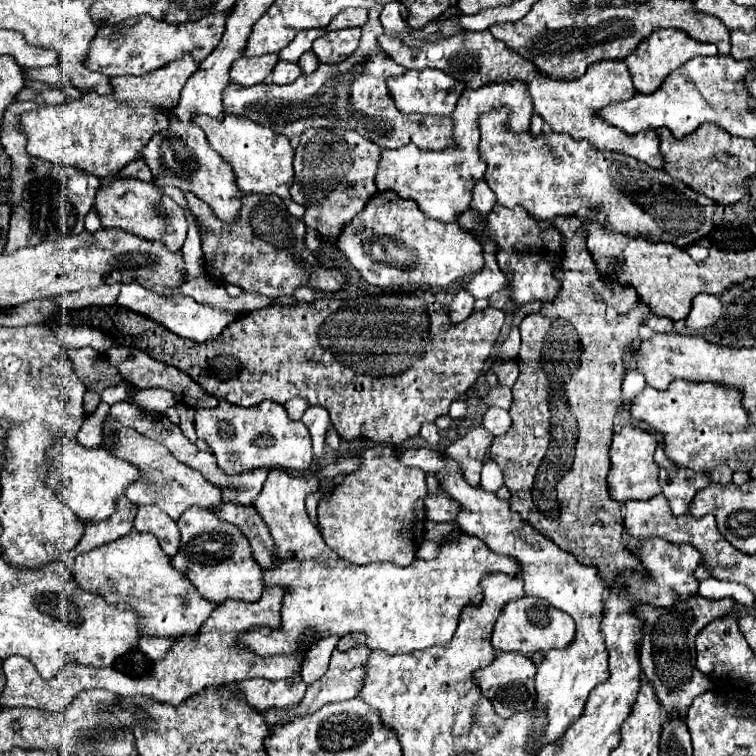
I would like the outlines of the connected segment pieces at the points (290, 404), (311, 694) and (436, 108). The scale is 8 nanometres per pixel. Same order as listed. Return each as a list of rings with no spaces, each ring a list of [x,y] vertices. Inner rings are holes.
[[[292,397],[290,401],[284,403],[284,409],[286,409],[286,413],[288,413],[288,417],[290,417],[292,421],[300,421],[302,415],[304,415],[304,411],[306,411],[308,407],[310,407],[310,403],[308,403],[308,399],[304,399],[304,397]]]
[[[366,645],[354,647],[350,653],[348,653],[348,651],[334,651],[332,657],[330,657],[330,667],[328,667],[328,671],[326,671],[318,681],[314,681],[314,683],[308,687],[302,703],[300,703],[300,705],[292,705],[288,711],[282,711],[282,709],[268,709],[268,711],[264,711],[262,715],[264,715],[266,723],[270,723],[272,727],[274,727],[274,725],[282,725],[282,723],[290,723],[290,721],[296,719],[296,717],[304,717],[304,715],[308,715],[308,713],[314,713],[316,709],[320,709],[320,707],[326,705],[326,703],[352,699],[352,697],[360,691],[362,681],[364,681],[364,677],[366,677],[366,661],[368,661],[370,653],[372,653],[372,651],[370,651]]]
[[[424,69],[424,71],[406,71],[404,75],[386,79],[388,93],[396,101],[396,107],[402,113],[422,113],[422,115],[452,115],[458,103],[460,93],[468,87],[464,81],[446,75],[444,71]]]

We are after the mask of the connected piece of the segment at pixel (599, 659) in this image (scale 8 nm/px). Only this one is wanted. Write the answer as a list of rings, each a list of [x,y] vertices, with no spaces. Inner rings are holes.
[[[428,447],[404,449],[394,453],[396,459],[406,467],[418,467],[424,473],[434,473],[442,491],[460,505],[456,523],[462,533],[482,539],[494,553],[516,559],[520,565],[518,577],[524,579],[526,595],[550,601],[560,611],[566,611],[576,621],[576,637],[566,649],[552,649],[544,655],[544,661],[536,671],[536,693],[538,705],[546,709],[548,725],[538,747],[562,737],[570,723],[582,715],[590,691],[604,683],[608,675],[608,651],[604,647],[604,637],[600,633],[600,623],[604,617],[604,595],[606,589],[596,567],[586,567],[576,561],[574,555],[560,549],[540,531],[530,527],[520,513],[510,509],[510,503],[496,497],[496,493],[484,491],[480,485],[472,487],[464,483],[462,467],[456,459],[446,459],[444,453]]]

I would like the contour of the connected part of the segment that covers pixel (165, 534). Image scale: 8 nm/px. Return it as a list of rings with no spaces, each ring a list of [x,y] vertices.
[[[140,505],[138,515],[134,519],[134,529],[142,533],[152,533],[160,547],[172,557],[180,547],[180,531],[176,527],[176,521],[160,511],[156,505]]]

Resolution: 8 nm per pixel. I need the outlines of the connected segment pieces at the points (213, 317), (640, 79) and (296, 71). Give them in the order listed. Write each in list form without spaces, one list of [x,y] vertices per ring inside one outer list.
[[[124,283],[120,287],[120,295],[118,295],[118,305],[134,311],[134,313],[140,313],[160,325],[164,325],[166,329],[170,329],[172,333],[176,333],[178,337],[186,337],[186,339],[192,339],[192,341],[198,341],[198,343],[204,343],[208,339],[214,339],[216,335],[220,335],[220,331],[232,323],[232,319],[236,319],[236,313],[226,313],[226,311],[218,311],[218,309],[212,309],[208,305],[200,305],[196,303],[192,297],[170,297],[170,299],[162,299],[160,295],[152,293],[150,289],[144,289],[140,287],[138,283]]]
[[[660,29],[654,31],[648,39],[644,39],[644,43],[640,43],[640,47],[636,47],[626,61],[628,71],[632,75],[634,87],[638,93],[652,93],[656,91],[664,79],[676,69],[682,67],[686,61],[698,57],[698,55],[716,55],[718,49],[714,45],[708,43],[698,43],[694,39],[690,39],[688,35],[684,35],[684,31],[674,31],[674,29]]]
[[[278,61],[276,67],[272,69],[272,75],[270,75],[272,83],[278,83],[278,85],[292,83],[296,77],[300,77],[300,67],[290,61]]]

